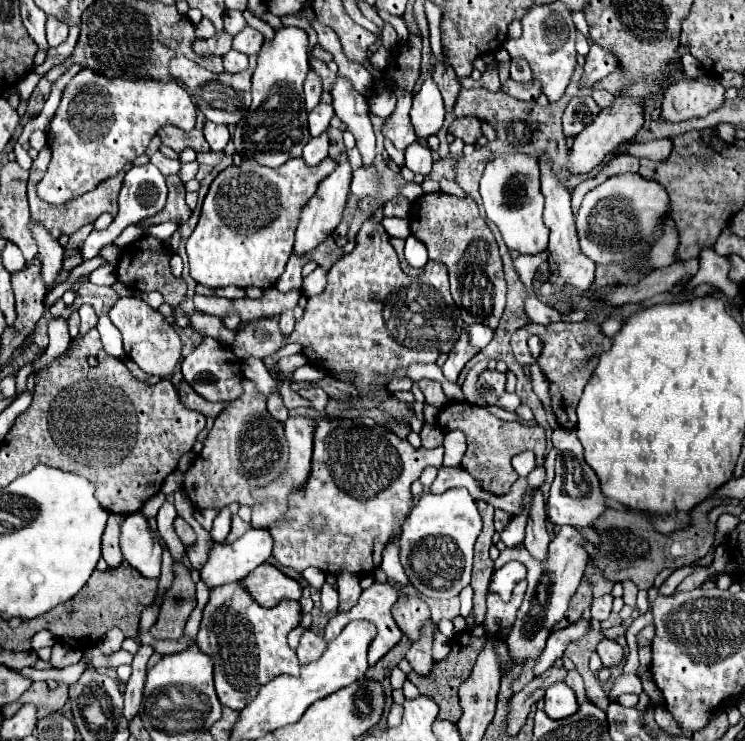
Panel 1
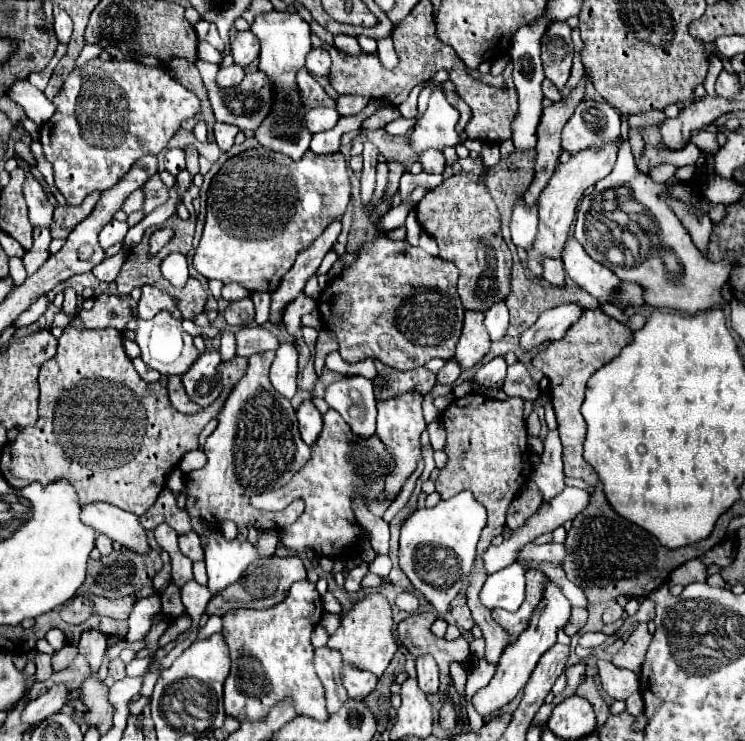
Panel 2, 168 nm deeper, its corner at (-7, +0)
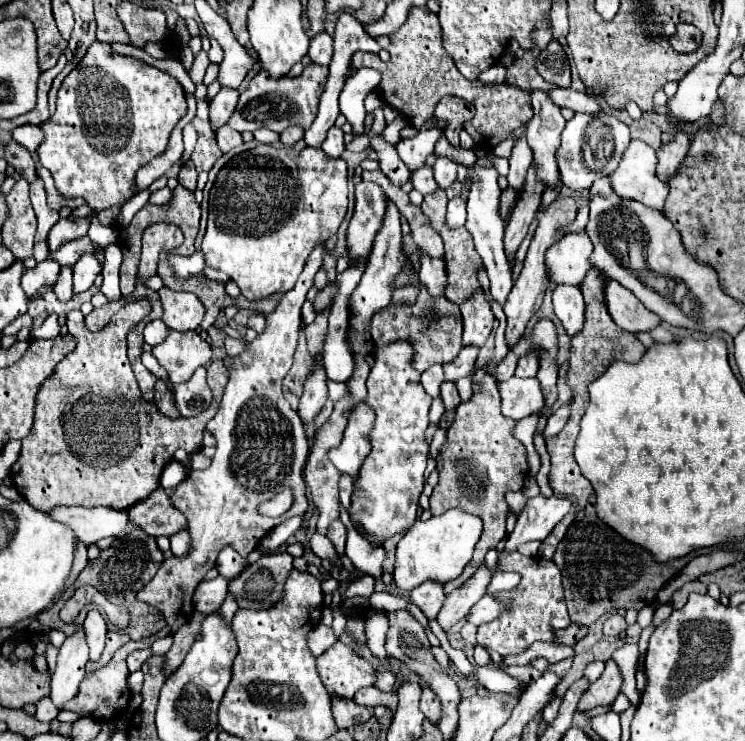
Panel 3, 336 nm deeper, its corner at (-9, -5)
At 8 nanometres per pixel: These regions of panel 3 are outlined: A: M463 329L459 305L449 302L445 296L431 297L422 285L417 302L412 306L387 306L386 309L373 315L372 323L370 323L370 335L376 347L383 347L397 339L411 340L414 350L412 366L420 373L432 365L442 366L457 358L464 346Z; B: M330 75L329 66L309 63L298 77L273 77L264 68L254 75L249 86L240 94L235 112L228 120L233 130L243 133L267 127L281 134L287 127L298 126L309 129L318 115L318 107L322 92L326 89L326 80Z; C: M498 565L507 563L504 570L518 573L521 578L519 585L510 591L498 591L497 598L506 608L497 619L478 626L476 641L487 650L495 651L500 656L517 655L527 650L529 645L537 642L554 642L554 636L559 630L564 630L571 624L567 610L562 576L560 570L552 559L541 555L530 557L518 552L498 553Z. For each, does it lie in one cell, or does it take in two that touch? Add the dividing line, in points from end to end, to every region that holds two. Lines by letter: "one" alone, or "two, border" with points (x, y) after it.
A: one
B: one
C: one

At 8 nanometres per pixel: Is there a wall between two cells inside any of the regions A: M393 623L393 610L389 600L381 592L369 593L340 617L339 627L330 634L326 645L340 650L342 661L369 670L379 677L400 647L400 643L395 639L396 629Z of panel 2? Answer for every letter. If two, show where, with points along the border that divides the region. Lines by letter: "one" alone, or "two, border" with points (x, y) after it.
A: one

